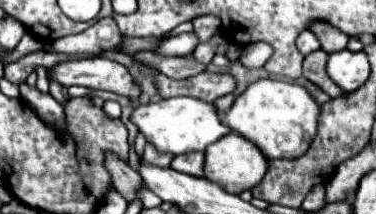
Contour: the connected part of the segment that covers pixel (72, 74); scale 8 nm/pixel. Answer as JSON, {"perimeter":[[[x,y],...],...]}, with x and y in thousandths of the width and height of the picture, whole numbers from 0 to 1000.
{"perimeter":[[[226,271],[226,280],[178,280],[136,318],[146,383],[168,402],[231,402],[311,430],[343,458],[370,449],[370,411],[354,393],[348,346],[316,290],[290,271]]]}

